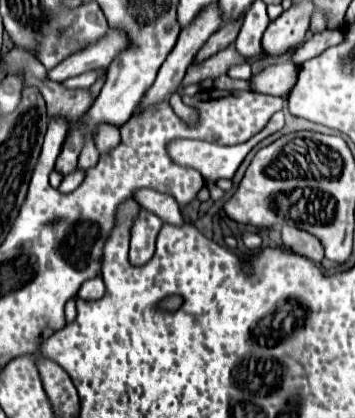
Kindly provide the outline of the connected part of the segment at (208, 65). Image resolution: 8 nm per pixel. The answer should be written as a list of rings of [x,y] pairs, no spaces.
[[[227,47],[223,51],[219,51],[217,55],[205,59],[205,61],[199,61],[199,63],[191,63],[191,67],[187,69],[185,77],[183,77],[183,83],[179,85],[177,91],[183,91],[183,87],[191,85],[191,83],[201,83],[203,79],[211,77],[219,77],[219,75],[225,75],[227,69],[231,65],[237,65],[237,63],[245,63],[245,59],[237,53],[235,47]]]

